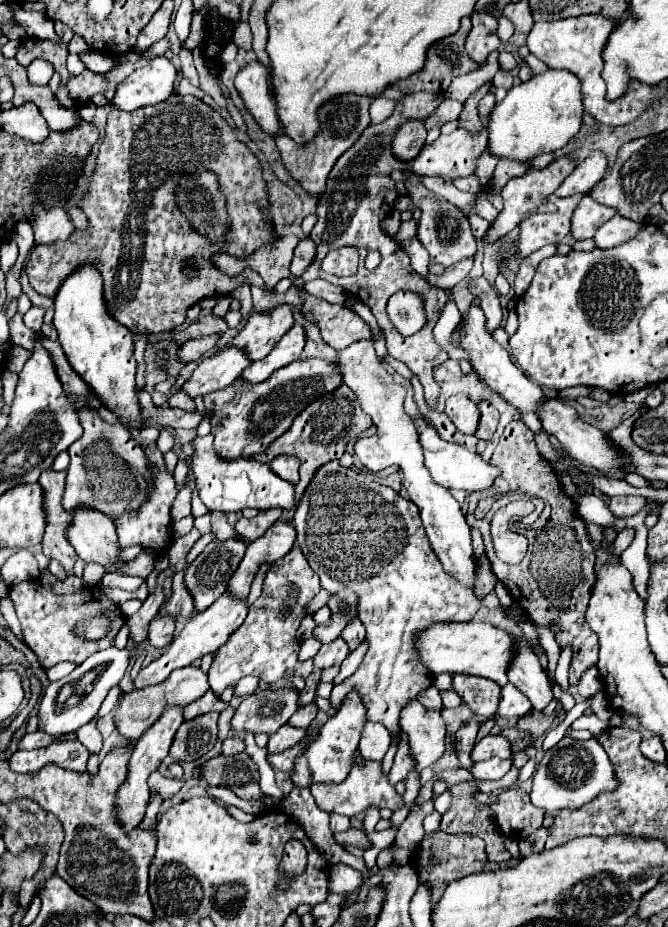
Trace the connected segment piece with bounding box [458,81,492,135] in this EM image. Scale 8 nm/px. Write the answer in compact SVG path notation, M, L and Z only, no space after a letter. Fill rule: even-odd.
M492 81L484 83L474 95L470 95L470 97L464 101L464 109L462 109L460 117L458 117L458 127L460 127L460 129L468 129L472 135L474 135L474 133L480 133L480 131L484 129L482 123L480 123L480 117L478 117L476 107L478 107L478 101L490 91L490 87L492 87Z

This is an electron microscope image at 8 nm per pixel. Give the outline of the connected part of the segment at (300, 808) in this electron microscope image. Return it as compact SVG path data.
M294 787L292 793L282 801L284 813L288 813L310 837L314 847L326 857L328 863L348 863L350 867L362 871L363 883L354 893L351 893L346 901L353 902L356 900L362 886L368 883L368 869L364 867L362 857L354 857L352 853L346 853L332 837L332 831L328 827L330 815L326 815L316 804L310 789L298 789Z

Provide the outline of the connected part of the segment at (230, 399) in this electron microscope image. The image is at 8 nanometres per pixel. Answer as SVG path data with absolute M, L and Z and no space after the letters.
M300 359L274 371L264 383L252 385L236 379L230 387L204 395L204 407L214 411L210 419L214 449L226 459L248 459L252 455L264 453L274 439L288 431L296 415L300 415L300 411L304 411L312 399L334 391L342 383L344 381L336 363L324 359Z

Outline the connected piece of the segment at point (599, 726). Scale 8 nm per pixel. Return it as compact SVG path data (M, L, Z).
M595 714L582 715L572 723L574 730L588 730L593 735L599 735L609 727L608 722L599 722Z

